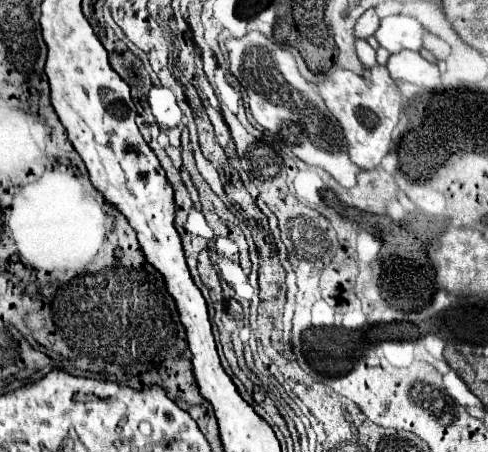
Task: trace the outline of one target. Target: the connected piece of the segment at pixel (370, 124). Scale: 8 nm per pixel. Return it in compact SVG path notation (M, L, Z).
M381 65L373 67L373 71L369 71L367 77L361 77L353 71L337 69L327 77L327 81L319 83L319 95L343 127L347 139L347 153L351 161L361 169L379 167L383 157L389 153L391 135L401 115L401 107L397 103L393 85L395 83L389 77L389 71Z

